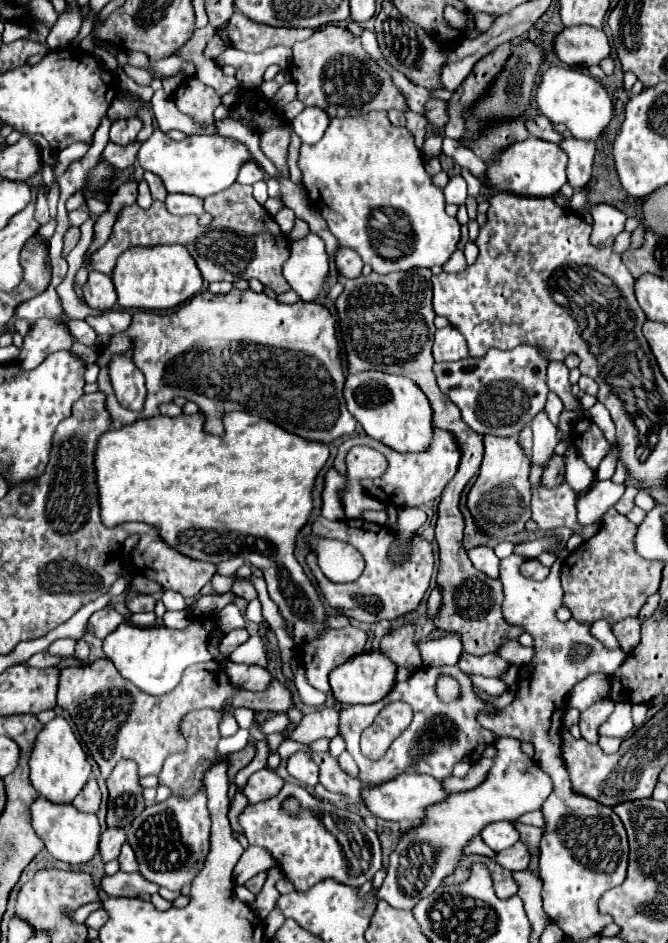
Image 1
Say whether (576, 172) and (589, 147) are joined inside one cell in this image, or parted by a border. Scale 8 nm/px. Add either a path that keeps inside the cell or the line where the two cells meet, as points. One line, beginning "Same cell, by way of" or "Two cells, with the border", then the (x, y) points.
Same cell, by way of (575, 159)

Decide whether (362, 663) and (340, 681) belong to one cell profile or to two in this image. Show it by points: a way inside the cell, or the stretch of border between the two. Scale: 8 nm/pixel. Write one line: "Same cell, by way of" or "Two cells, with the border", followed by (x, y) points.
Same cell, by way of (352, 675)

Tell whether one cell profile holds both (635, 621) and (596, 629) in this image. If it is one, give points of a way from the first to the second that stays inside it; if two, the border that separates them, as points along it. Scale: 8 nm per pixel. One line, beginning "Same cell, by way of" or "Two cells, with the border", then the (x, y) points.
Two cells, with the border (612, 625), (612, 631), (615, 635), (615, 638), (617, 638), (618, 640), (619, 647)

